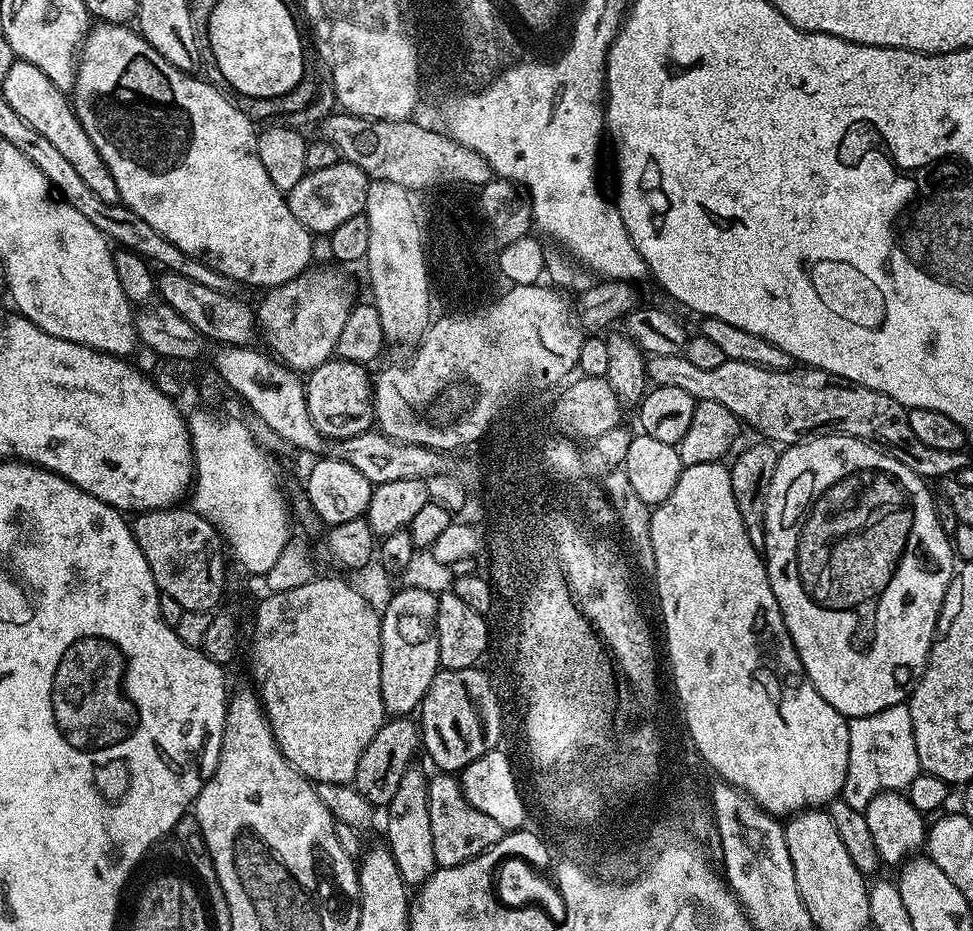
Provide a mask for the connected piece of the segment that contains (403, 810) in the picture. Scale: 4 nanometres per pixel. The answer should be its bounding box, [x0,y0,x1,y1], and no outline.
[387,766,438,886]

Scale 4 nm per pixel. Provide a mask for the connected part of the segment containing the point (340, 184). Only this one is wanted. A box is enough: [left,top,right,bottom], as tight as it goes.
[286,162,370,234]

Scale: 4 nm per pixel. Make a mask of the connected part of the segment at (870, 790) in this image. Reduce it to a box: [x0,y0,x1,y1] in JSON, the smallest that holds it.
[842,703,922,812]

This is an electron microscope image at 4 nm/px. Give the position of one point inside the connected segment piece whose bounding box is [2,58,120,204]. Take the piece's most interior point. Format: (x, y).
(39, 102)

